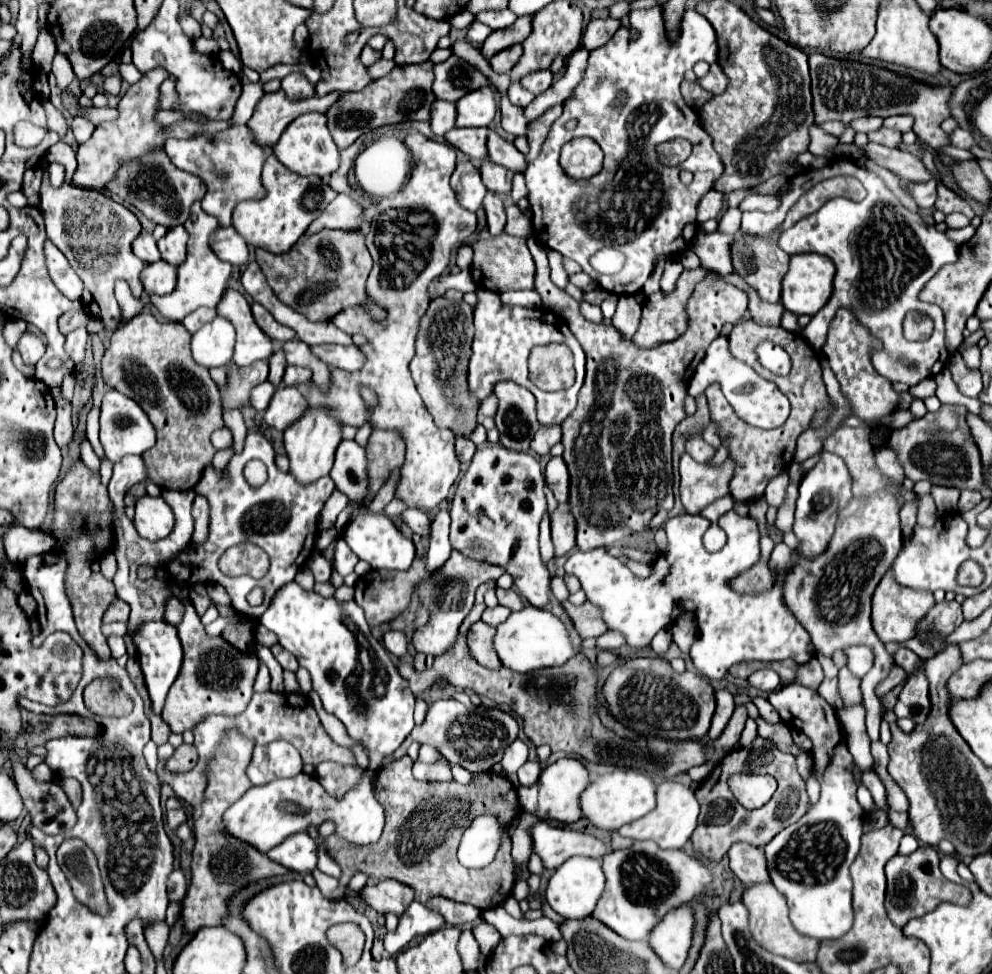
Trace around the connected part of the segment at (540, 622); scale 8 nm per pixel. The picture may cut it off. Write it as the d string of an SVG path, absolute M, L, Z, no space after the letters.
M525 607L517 613L511 613L509 619L501 625L497 625L495 633L495 649L499 653L499 659L505 667L515 669L519 673L527 673L541 667L555 667L567 663L577 651L571 643L567 627L549 611Z

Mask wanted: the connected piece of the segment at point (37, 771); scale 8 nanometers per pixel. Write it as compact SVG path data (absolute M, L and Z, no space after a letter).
M39 763L39 765L31 771L31 775L33 775L33 779L35 779L35 781L43 781L43 783L53 781L53 771L51 771L45 763Z

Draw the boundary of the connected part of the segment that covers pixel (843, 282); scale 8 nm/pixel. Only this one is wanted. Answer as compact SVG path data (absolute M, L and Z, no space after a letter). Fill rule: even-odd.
M835 159L827 167L817 169L817 179L797 179L791 181L789 191L781 197L781 205L773 213L761 211L747 211L743 213L739 233L745 237L767 237L775 233L789 211L789 207L799 199L799 185L807 187L835 175L853 175L857 177L865 189L867 197L861 203L849 199L831 199L827 201L817 213L803 217L791 229L785 229L777 237L777 247L783 249L787 255L797 253L821 253L827 255L835 267L837 275L833 281L833 295L829 303L811 317L811 323L803 329L803 337L819 349L825 341L827 327L835 317L837 307L855 309L857 319L867 325L867 329L883 341L883 351L873 351L871 361L879 375L889 381L901 381L909 387L917 385L919 381L937 375L947 359L949 351L945 347L945 320L943 311L935 304L927 305L917 299L921 287L927 279L933 277L947 263L957 261L957 243L951 241L945 233L937 231L935 227L927 225L921 215L911 213L901 205L901 201L893 195L893 191L883 183L883 179L867 169L857 165L851 159ZM909 311L925 313L933 319L933 335L925 341L907 341L903 337L903 319ZM909 361L915 361L911 367Z

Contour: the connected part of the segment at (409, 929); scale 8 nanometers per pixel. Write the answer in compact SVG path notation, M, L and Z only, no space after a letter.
M413 901L403 915L399 915L399 923L395 931L385 931L383 943L387 953L395 955L399 949L407 947L411 941L425 937L427 933L435 931L444 924L444 919L439 913L427 911L423 903Z

